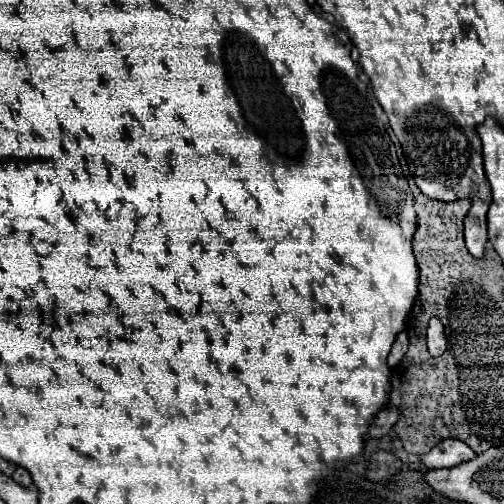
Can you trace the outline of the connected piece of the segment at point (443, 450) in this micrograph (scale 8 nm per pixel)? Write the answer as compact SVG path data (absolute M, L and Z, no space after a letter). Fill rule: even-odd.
M446 438L446 440L438 442L428 454L422 454L420 460L428 468L452 468L456 464L472 460L474 456L476 454L466 444L462 444L462 440Z

